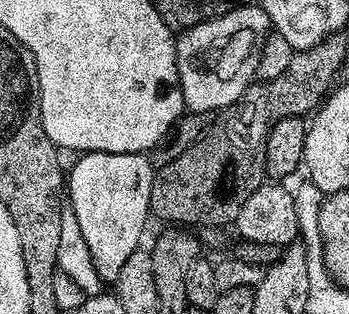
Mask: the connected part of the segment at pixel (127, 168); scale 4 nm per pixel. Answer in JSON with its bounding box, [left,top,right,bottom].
[66,151,155,267]

